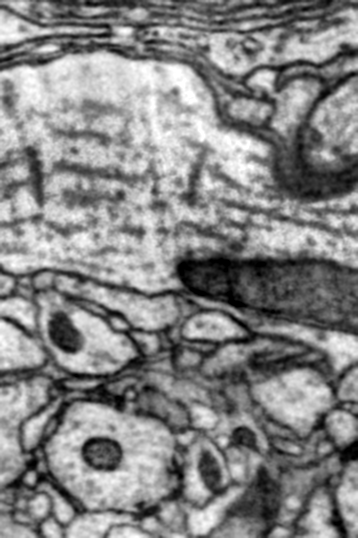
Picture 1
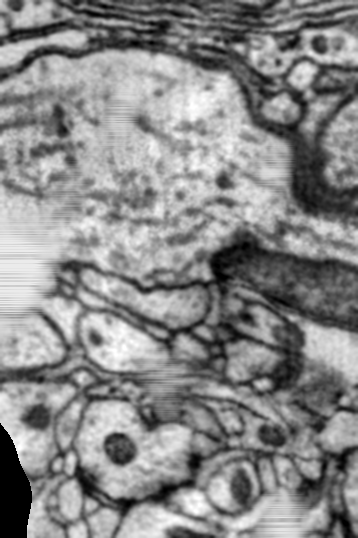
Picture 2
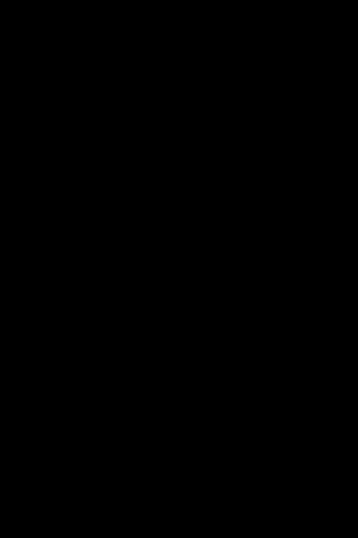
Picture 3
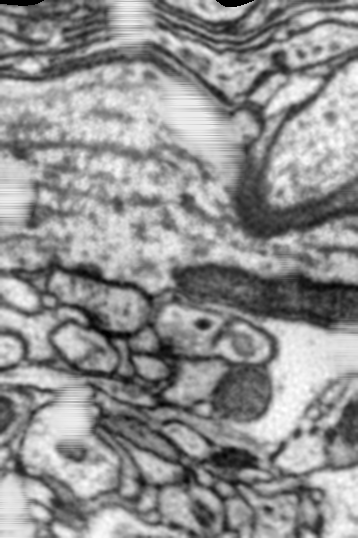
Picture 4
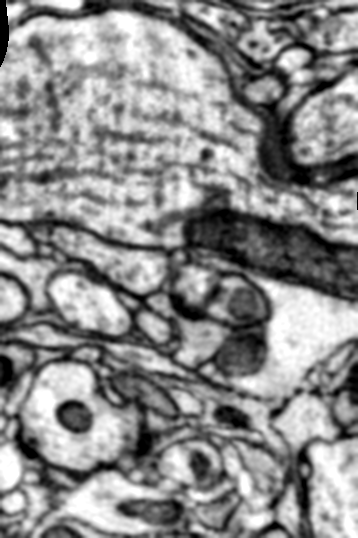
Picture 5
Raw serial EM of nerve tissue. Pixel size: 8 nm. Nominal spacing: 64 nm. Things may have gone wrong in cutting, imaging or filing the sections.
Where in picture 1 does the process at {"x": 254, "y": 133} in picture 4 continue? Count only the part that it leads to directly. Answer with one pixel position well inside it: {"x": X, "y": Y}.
{"x": 255, "y": 113}

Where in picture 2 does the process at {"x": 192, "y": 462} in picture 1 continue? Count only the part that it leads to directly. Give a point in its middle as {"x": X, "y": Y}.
{"x": 238, "y": 488}

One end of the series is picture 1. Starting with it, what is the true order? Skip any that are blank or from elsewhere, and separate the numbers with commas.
1, 2, 5, 4

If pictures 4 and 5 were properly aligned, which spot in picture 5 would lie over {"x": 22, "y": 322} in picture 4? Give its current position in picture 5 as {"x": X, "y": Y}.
{"x": 21, "y": 272}

